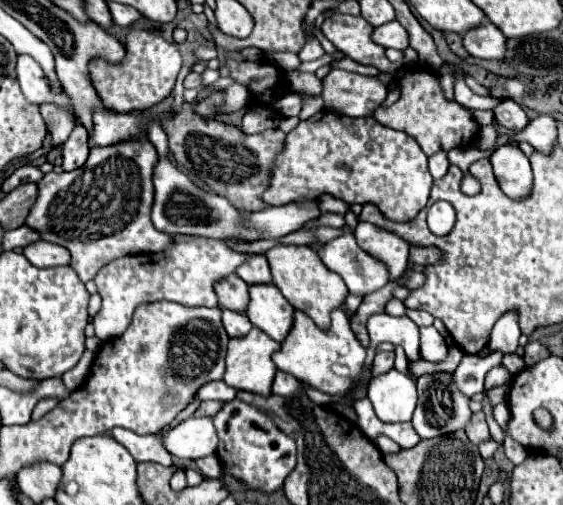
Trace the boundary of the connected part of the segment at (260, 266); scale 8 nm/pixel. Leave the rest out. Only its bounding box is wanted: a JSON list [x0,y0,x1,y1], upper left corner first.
[237,256,271,284]

